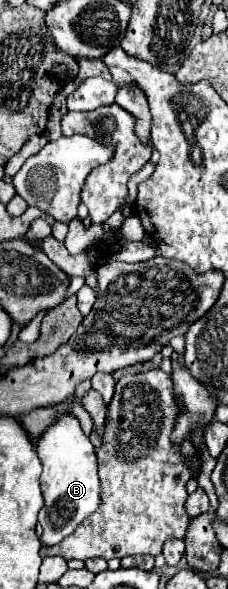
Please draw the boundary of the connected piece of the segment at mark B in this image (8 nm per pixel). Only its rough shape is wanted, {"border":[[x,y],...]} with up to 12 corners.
{"border":[[60,415],[38,439],[42,545],[100,505],[94,445]]}

